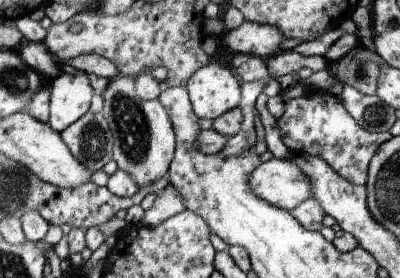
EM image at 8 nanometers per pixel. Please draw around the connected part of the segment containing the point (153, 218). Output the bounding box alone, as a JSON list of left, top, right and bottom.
[141,187,186,225]

